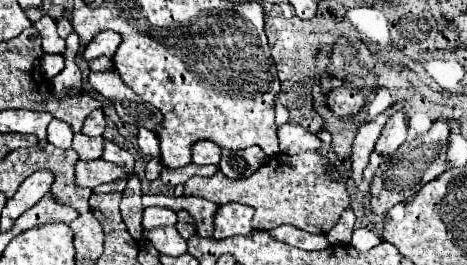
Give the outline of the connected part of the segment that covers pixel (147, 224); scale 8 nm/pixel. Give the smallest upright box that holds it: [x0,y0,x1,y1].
[142,208,176,230]

